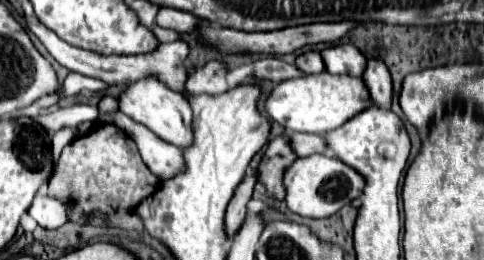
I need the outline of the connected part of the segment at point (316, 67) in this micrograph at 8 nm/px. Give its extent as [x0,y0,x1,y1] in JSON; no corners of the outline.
[296,51,324,73]

